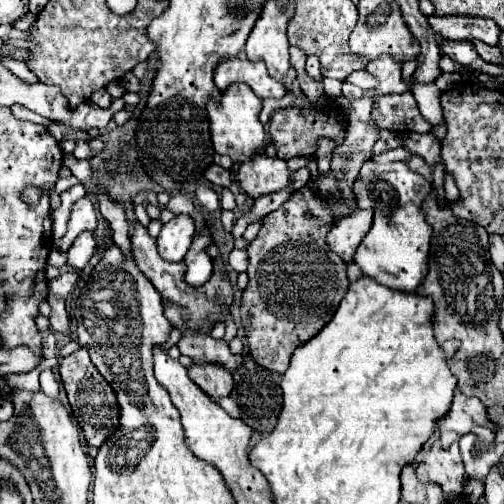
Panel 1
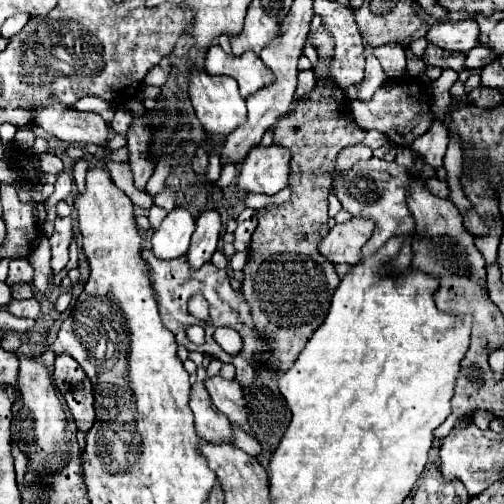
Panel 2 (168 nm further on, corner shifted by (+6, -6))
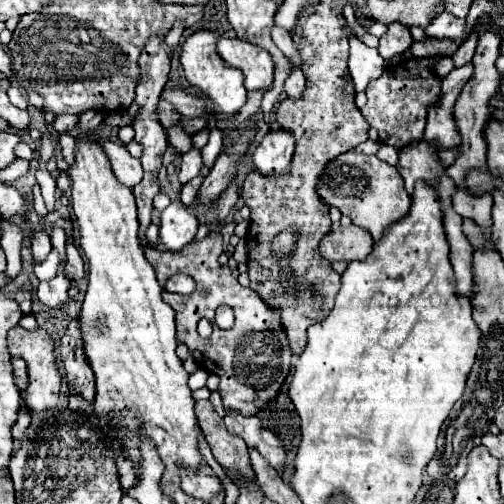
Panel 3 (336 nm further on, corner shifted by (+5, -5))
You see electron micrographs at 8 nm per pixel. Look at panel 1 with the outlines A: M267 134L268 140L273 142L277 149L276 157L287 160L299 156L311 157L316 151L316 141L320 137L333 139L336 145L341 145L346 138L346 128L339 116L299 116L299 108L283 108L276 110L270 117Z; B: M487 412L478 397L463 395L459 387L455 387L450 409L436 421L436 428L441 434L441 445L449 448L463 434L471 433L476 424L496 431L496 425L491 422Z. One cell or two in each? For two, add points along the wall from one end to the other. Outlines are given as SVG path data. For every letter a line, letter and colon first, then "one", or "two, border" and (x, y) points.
A: one
B: one

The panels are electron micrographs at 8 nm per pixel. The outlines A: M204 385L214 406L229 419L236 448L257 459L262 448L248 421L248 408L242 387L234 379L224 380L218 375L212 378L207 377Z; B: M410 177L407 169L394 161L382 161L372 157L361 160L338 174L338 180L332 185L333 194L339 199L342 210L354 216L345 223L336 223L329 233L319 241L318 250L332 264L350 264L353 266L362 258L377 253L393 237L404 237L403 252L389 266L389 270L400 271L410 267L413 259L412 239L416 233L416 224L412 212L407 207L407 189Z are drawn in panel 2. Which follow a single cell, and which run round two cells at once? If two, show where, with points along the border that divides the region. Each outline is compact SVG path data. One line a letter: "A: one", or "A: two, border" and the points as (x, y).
A: two, border (232, 426), (235, 425), (255, 437)
B: two, border (354, 217), (369, 218), (374, 223), (372, 234), (362, 245), (362, 257)

